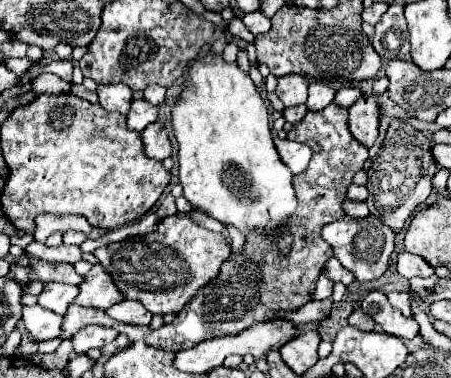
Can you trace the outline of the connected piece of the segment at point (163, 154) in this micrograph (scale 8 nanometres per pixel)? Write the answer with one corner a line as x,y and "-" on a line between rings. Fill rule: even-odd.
153,122
151,126
147,126
143,132
141,132
141,138
143,138
143,144
145,144
145,154
149,158
155,158
155,160
165,160
171,156
173,148
171,148
171,142
167,138
167,132
163,128
163,124
159,122

